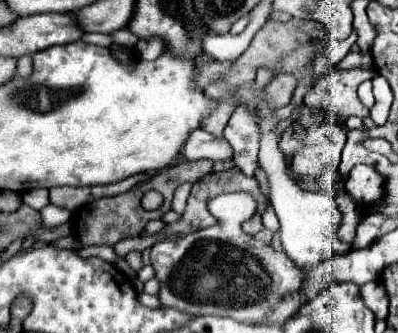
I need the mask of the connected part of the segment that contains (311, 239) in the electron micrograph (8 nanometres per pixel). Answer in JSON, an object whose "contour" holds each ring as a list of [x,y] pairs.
{"contour":[[[255,82],[241,86],[235,92],[237,104],[249,102],[259,110],[259,126],[261,126],[261,148],[259,148],[259,164],[267,174],[269,180],[269,190],[271,190],[271,204],[275,208],[275,214],[279,218],[281,230],[281,244],[283,252],[295,262],[295,266],[315,266],[317,262],[325,262],[337,254],[347,254],[351,252],[349,244],[343,244],[337,238],[337,228],[341,222],[341,212],[335,204],[335,200],[327,194],[315,194],[315,192],[305,192],[297,182],[287,174],[287,162],[281,150],[277,148],[277,136],[273,128],[277,126],[279,120],[273,118],[273,108],[263,98],[263,86],[257,86]]]}

